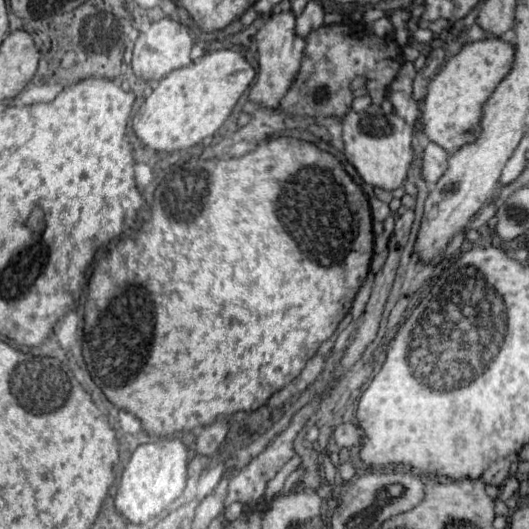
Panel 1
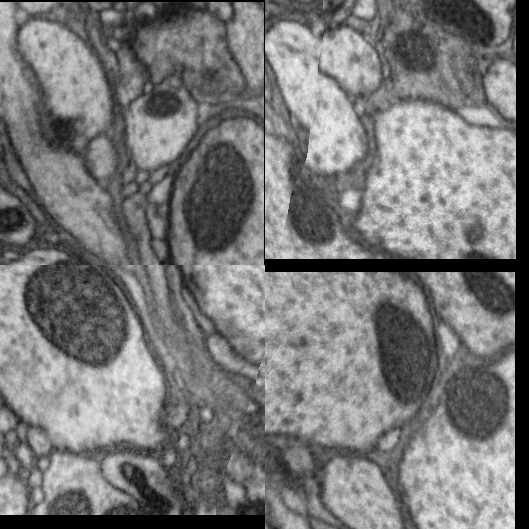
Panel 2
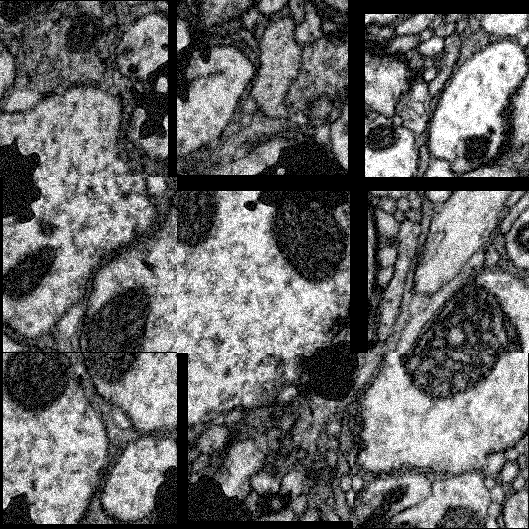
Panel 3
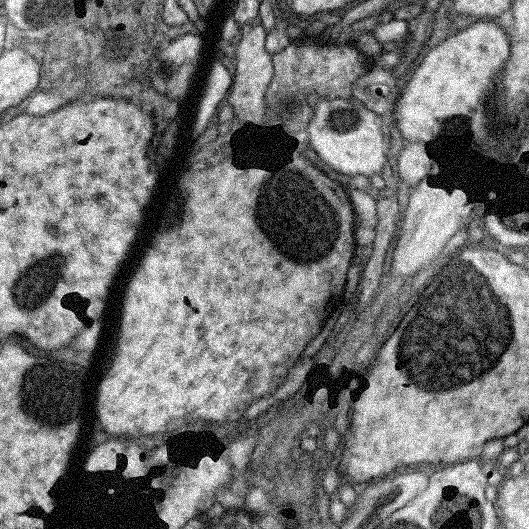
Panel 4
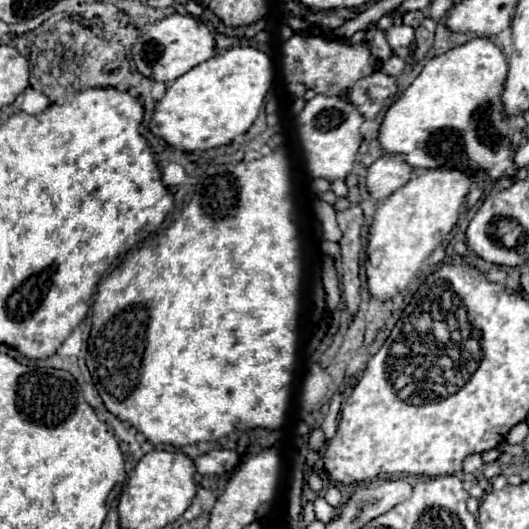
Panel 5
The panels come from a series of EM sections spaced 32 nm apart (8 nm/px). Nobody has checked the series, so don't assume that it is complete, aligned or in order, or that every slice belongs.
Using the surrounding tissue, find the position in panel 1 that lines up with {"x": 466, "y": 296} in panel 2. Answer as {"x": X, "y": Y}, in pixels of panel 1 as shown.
{"x": 45, "y": 282}

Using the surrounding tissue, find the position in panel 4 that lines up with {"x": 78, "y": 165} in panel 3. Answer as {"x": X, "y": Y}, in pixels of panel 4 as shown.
{"x": 102, "y": 171}

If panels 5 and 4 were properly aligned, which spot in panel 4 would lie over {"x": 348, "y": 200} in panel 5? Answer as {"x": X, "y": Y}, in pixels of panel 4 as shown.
{"x": 385, "y": 190}

